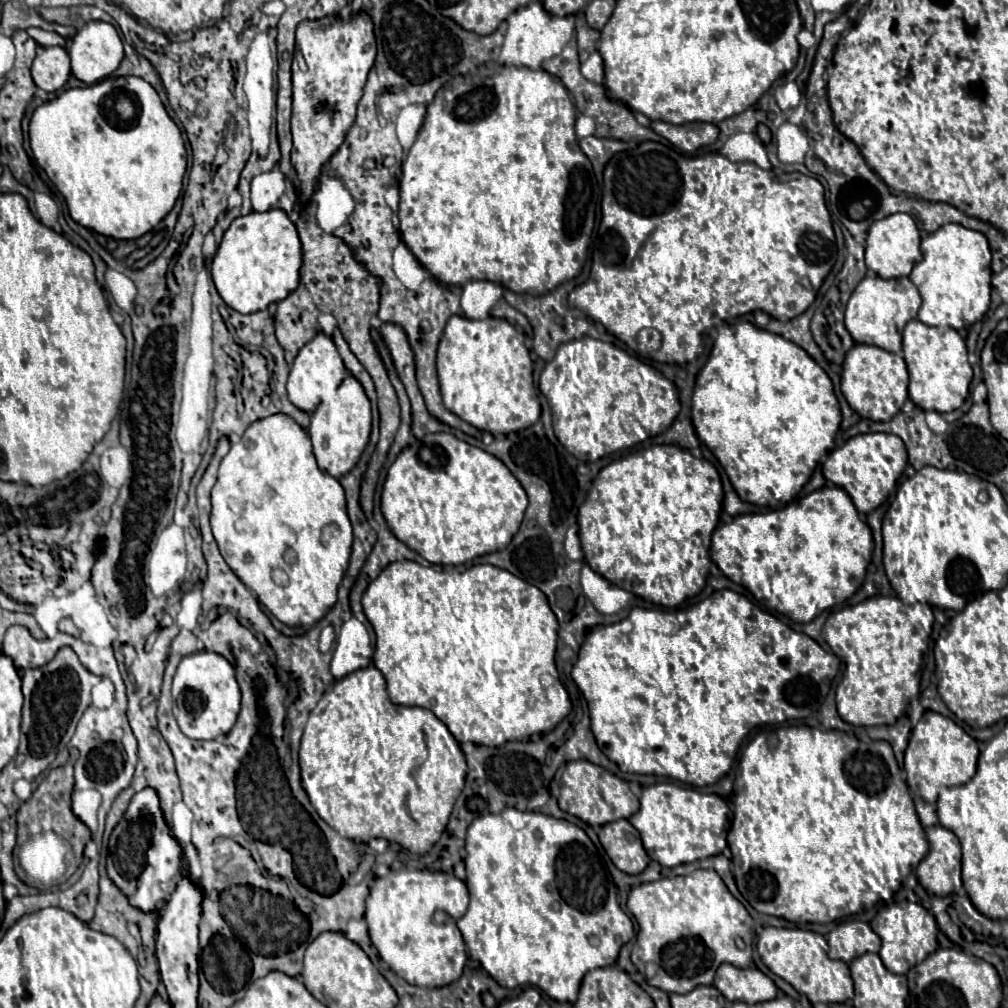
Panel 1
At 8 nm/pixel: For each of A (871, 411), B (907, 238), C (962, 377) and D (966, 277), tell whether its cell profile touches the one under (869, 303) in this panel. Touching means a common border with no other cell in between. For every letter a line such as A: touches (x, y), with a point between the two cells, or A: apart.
A: touches (880, 347)
B: touches (886, 278)
C: touches (902, 334)
D: touches (919, 294)

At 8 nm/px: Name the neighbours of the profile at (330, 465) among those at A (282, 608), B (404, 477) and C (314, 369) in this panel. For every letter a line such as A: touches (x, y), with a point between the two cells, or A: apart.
A: touches (315, 457)
B: apart
C: touches (330, 396)

